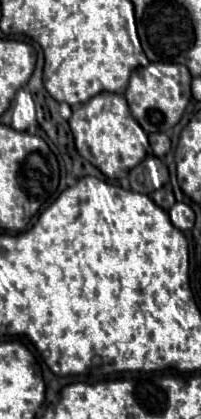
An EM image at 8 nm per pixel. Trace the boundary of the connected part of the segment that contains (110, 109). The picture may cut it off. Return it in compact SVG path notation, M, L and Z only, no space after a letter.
M96 94L86 104L72 108L72 118L68 120L68 124L74 134L78 154L86 158L92 166L96 166L110 180L122 178L146 156L146 132L132 118L126 98L122 94Z

